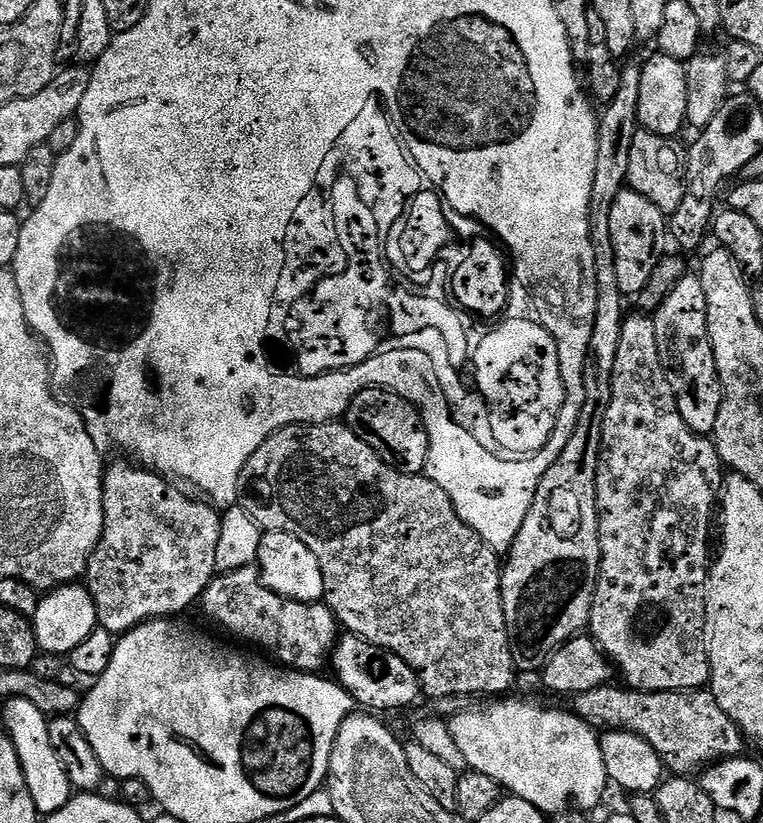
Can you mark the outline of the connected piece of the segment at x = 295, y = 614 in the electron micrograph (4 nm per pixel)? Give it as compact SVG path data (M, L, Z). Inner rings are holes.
M259 567L234 568L230 572L222 572L212 577L208 583L208 589L204 591L202 605L204 612L220 628L225 628L232 636L245 640L248 644L257 644L261 653L267 654L275 663L293 669L297 672L321 671L320 667L327 665L330 660L332 645L338 639L338 625L336 616L328 608L327 604L317 602L307 604L286 598L264 585L264 579L260 576Z

